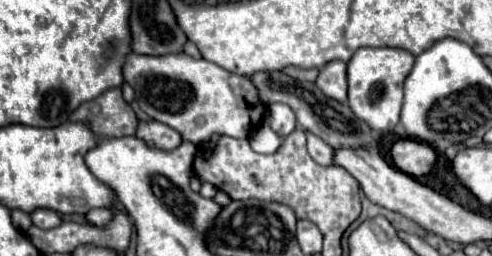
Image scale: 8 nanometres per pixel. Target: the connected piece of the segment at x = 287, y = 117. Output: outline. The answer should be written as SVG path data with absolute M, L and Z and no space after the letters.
M270 104L266 108L264 122L280 136L288 136L296 128L296 116L286 104Z

